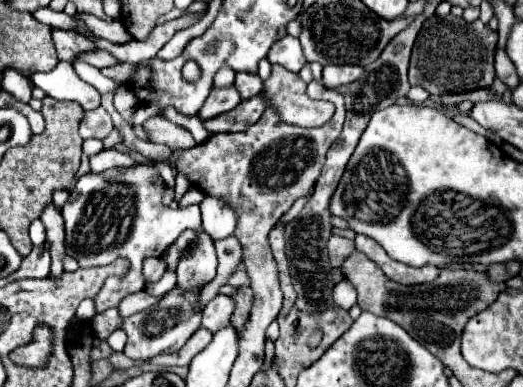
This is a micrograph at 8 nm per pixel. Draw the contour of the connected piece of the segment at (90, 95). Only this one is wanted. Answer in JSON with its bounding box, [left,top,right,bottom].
[31,61,99,111]

